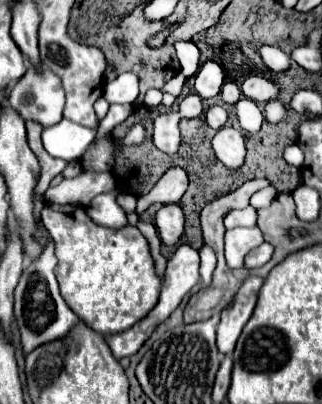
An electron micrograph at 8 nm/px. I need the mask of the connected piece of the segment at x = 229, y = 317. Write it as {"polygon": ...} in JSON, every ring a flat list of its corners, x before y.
{"polygon":[[246,276,242,280,240,290,236,292,230,308,226,308,222,312,222,320,218,324,218,350,220,354,228,356,234,352,236,340,242,332,242,328,246,326,246,322,252,316,252,310,256,306,256,298,258,298,258,290,262,286,262,278,258,276]]}

